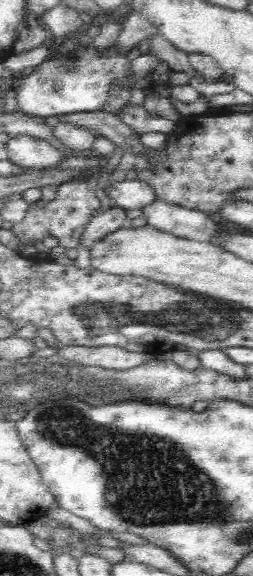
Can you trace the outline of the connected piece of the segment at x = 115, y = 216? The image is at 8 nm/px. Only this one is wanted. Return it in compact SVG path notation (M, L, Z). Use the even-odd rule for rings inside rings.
M108 203L101 213L84 227L80 243L85 247L91 247L95 241L103 240L103 237L109 236L129 223L130 219L127 217L125 208Z

